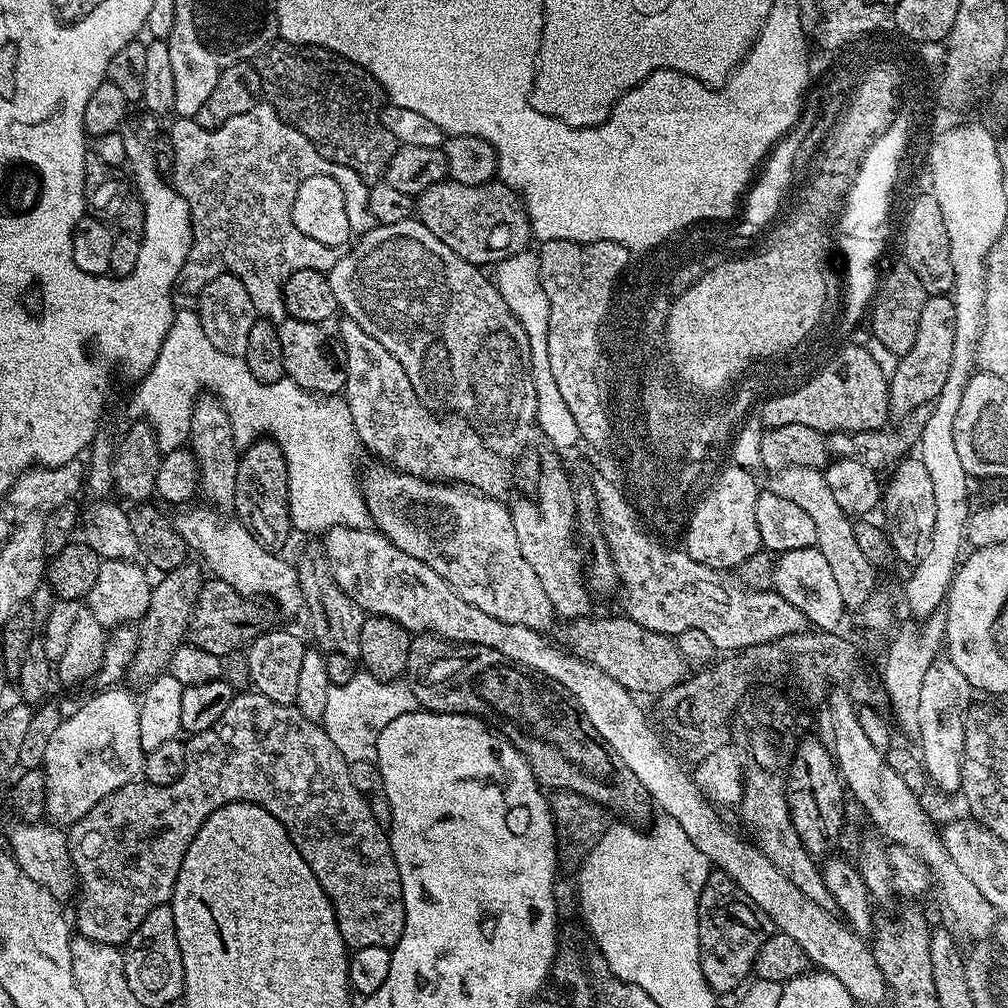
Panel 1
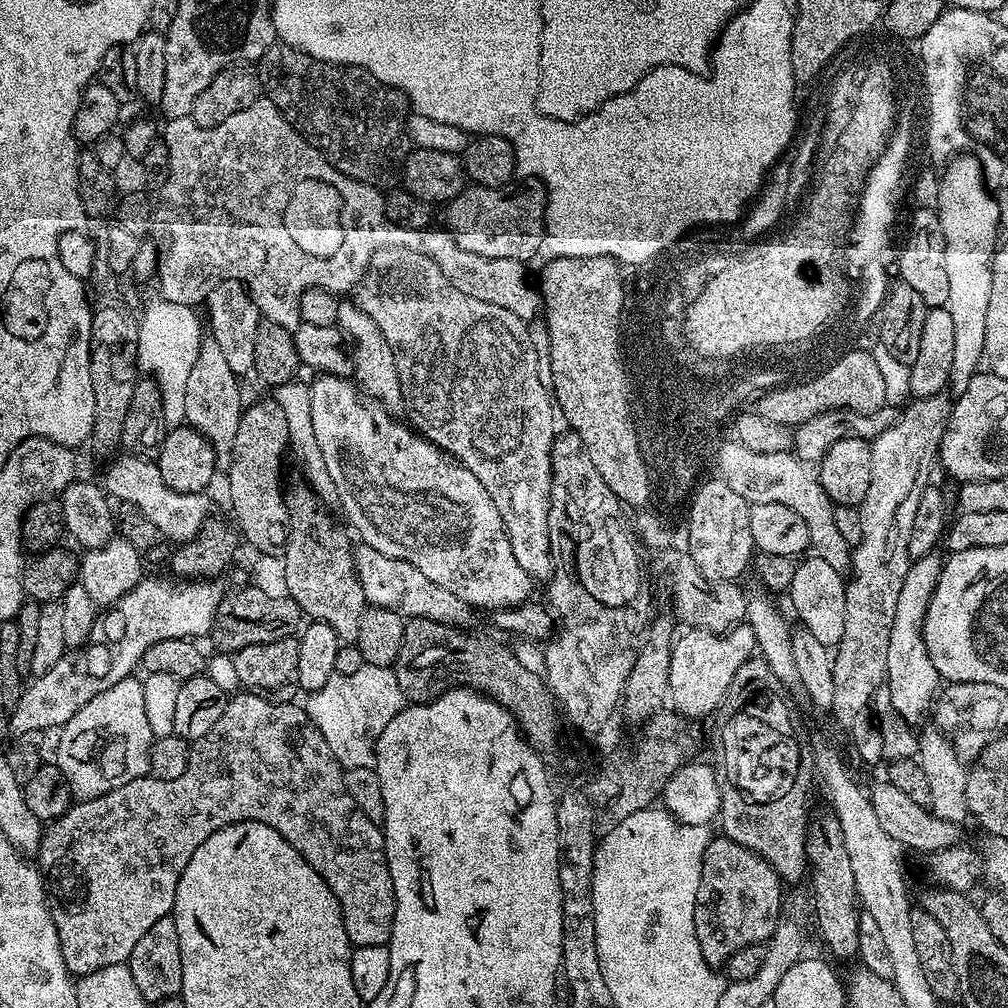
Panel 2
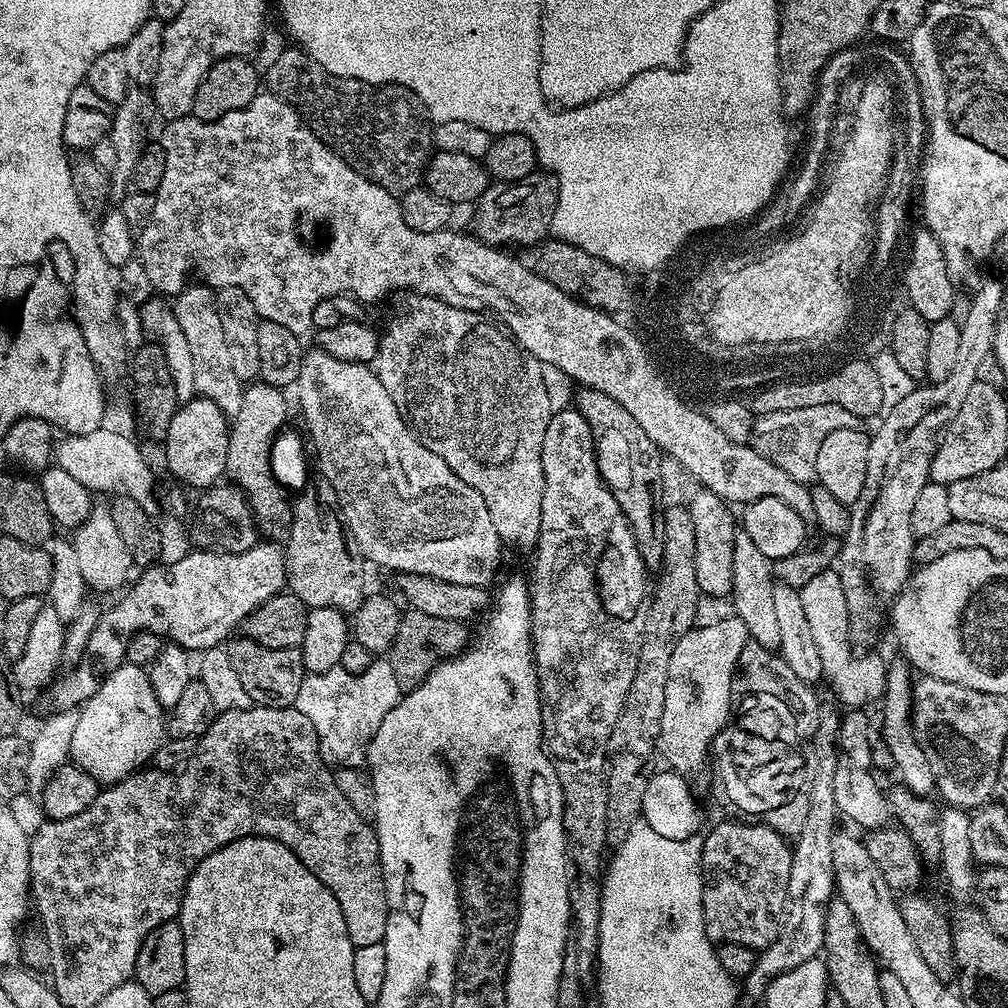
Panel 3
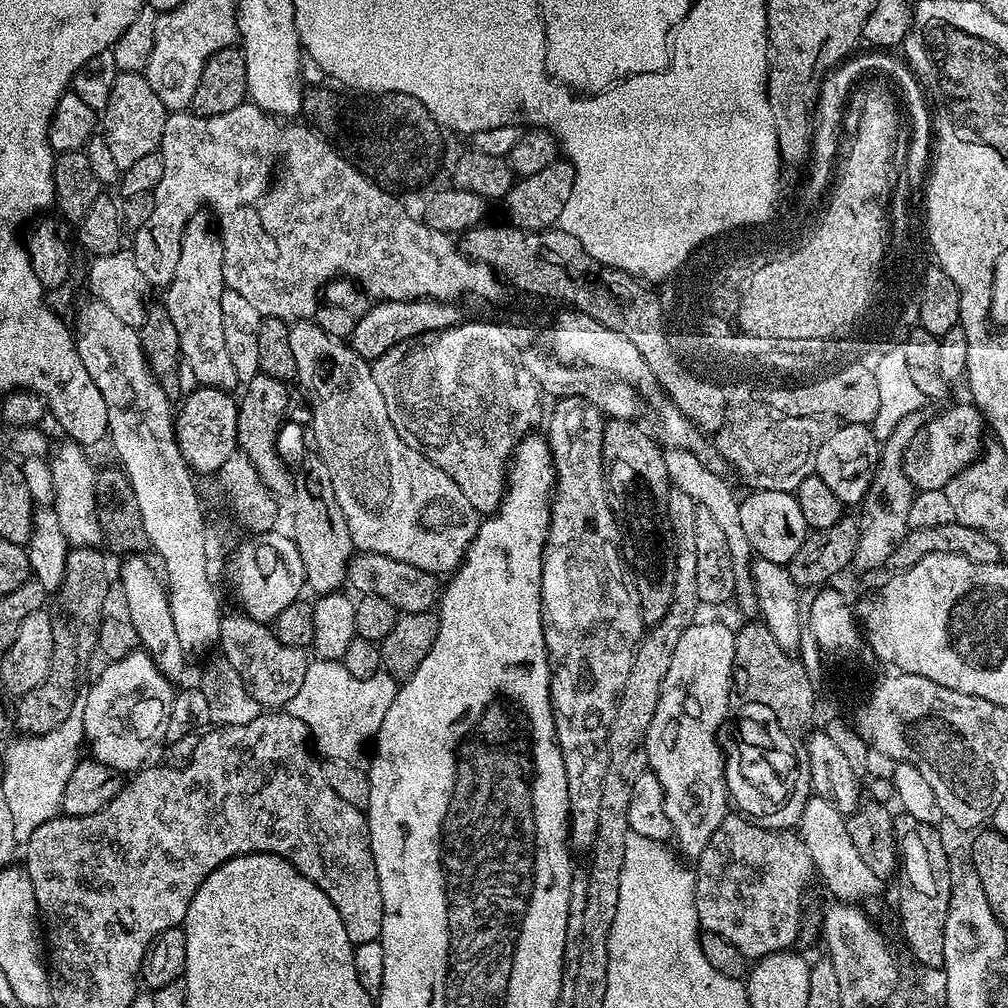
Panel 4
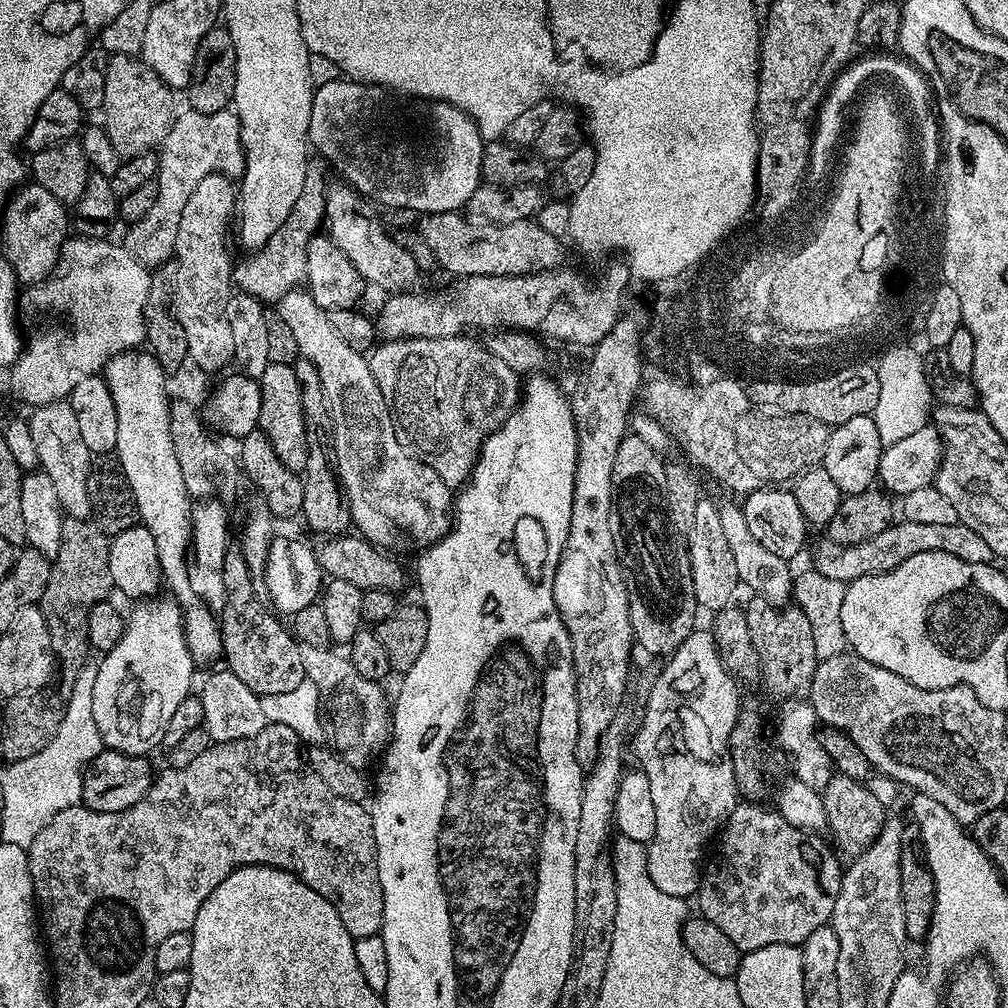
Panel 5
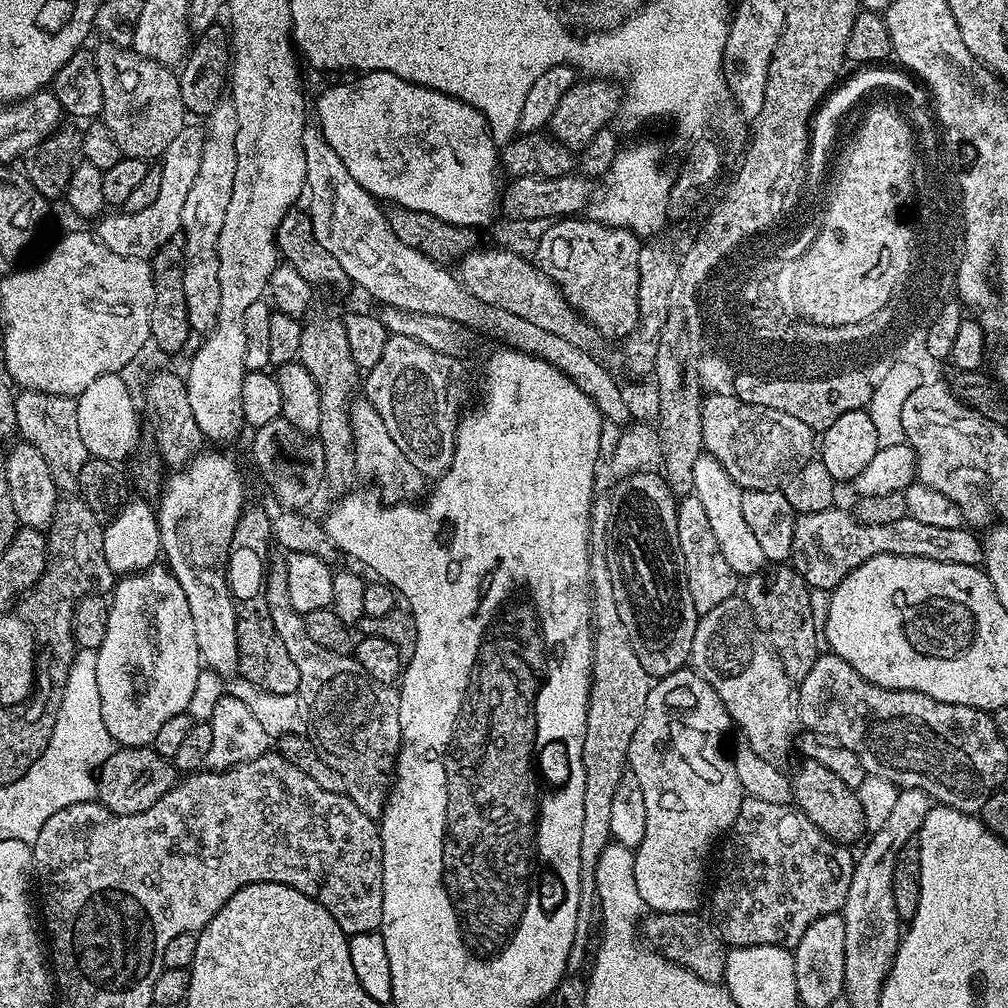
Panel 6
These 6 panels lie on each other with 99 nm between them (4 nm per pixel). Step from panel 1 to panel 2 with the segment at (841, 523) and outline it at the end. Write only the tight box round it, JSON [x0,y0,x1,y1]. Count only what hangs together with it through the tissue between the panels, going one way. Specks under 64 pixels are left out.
[716,442,852,573]

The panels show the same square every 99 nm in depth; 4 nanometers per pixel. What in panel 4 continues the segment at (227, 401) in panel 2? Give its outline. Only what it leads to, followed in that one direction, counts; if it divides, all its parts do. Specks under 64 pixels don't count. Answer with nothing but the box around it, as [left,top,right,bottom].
[162,210,238,390]

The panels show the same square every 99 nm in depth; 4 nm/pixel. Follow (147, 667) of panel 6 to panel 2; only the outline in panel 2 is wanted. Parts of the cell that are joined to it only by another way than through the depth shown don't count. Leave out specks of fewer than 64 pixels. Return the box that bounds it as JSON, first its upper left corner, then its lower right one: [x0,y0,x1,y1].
[54,678,154,801]

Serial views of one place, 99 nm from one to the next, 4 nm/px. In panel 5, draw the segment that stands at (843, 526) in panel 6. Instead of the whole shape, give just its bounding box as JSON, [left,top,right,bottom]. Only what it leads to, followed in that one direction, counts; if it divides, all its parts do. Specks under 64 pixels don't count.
[814,519,994,585]

